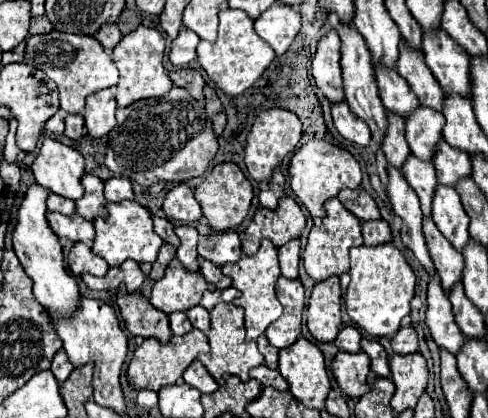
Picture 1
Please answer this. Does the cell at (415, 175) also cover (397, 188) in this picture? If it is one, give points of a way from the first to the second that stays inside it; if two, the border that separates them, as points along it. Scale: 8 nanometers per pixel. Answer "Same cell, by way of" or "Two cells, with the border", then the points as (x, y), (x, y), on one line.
Two cells, with the border (402, 170), (402, 175), (404, 175), (408, 185), (412, 187), (419, 199), (423, 216)

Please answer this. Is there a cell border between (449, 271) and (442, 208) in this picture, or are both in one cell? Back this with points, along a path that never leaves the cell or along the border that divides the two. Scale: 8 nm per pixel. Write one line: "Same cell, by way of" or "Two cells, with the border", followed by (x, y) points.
Two cells, with the border (431, 216), (440, 233), (446, 236), (446, 239), (454, 246), (456, 251), (462, 252)

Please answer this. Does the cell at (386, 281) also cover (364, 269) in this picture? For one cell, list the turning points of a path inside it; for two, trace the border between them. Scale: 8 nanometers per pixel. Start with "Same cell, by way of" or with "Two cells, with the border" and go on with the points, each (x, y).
Same cell, by way of (375, 275)

